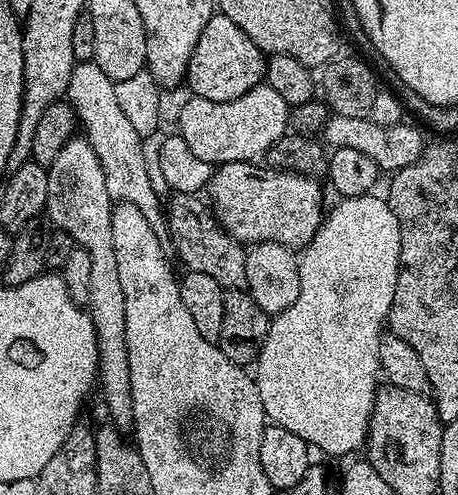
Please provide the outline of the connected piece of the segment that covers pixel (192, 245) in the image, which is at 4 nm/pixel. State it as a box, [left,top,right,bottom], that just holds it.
[165,194,247,290]

